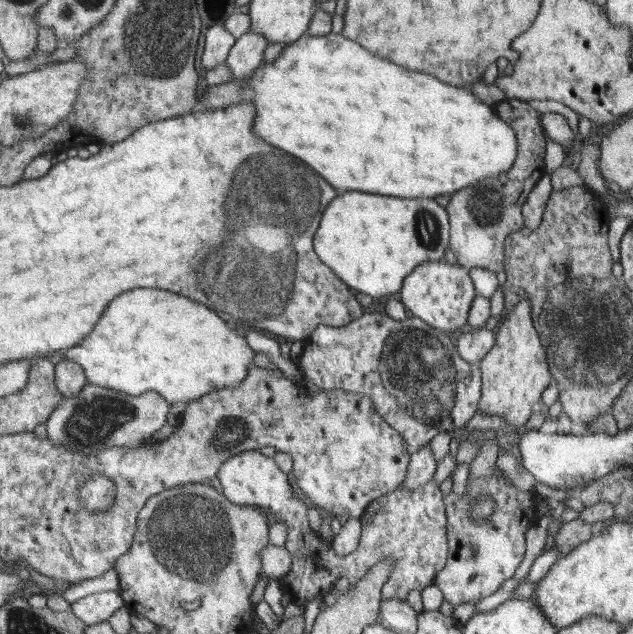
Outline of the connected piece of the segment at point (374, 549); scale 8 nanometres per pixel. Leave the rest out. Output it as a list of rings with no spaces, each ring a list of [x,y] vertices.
[[[259,449],[248,450],[229,458],[223,464],[216,477],[220,480],[222,492],[226,495],[226,498],[230,499],[230,502],[235,502],[239,505],[256,505],[262,509],[271,508],[272,514],[274,514],[278,523],[284,523],[288,527],[285,547],[292,555],[293,564],[289,572],[280,578],[279,581],[283,594],[290,595],[291,600],[300,606],[305,607],[316,596],[324,597],[333,588],[335,582],[343,576],[349,581],[349,586],[355,586],[377,562],[382,562],[389,556],[393,558],[396,565],[392,567],[390,576],[381,588],[381,596],[383,598],[405,600],[408,592],[412,592],[412,590],[423,591],[427,586],[433,584],[435,576],[446,564],[446,556],[448,554],[448,538],[446,536],[448,536],[448,530],[444,502],[442,501],[444,494],[434,480],[427,482],[420,488],[403,488],[402,486],[397,492],[381,496],[377,501],[374,501],[370,508],[365,509],[358,517],[362,531],[356,550],[345,555],[337,555],[332,544],[310,528],[306,504],[302,502],[300,496],[296,496],[294,486],[290,486],[288,474],[286,474],[286,471],[280,470],[274,457],[266,457],[260,453]]]

